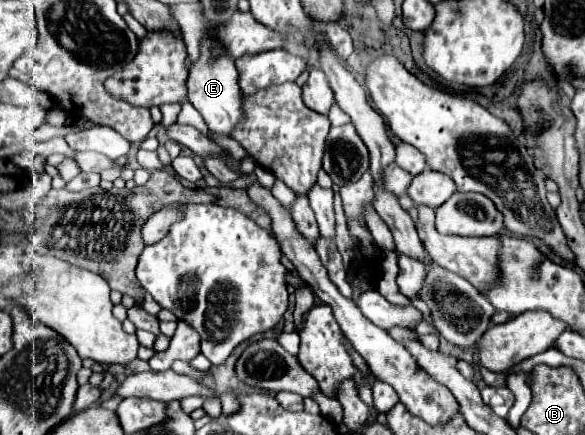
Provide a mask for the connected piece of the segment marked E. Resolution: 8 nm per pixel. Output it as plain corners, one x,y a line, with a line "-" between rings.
208,58
194,62
188,76
188,100
202,114
212,134
230,138
238,122
244,118
242,90
238,86
238,70
232,58
220,58
220,62
212,62
212,66
208,66

